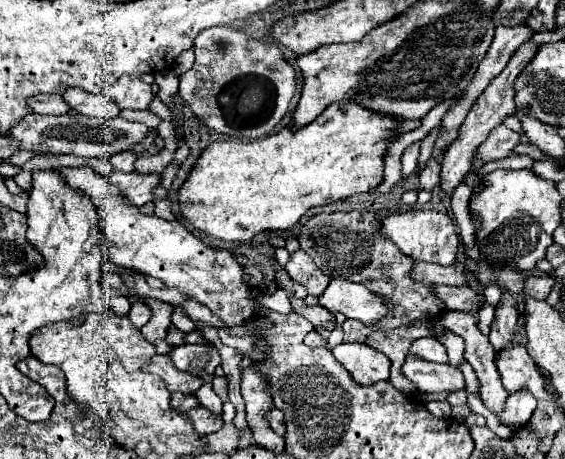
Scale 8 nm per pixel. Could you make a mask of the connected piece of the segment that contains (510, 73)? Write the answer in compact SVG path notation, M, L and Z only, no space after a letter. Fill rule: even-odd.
M525 42L519 46L517 54L513 54L513 58L507 62L507 66L503 68L503 72L499 76L493 78L493 82L489 82L489 86L485 88L485 92L481 94L481 98L477 98L477 102L473 104L473 108L469 110L461 130L459 130L459 136L457 140L447 148L445 152L445 158L443 158L443 164L441 164L441 180L439 180L439 188L445 192L445 194L451 194L455 190L455 186L461 182L463 174L471 170L471 160L473 160L473 154L477 150L477 146L489 136L489 132L499 126L503 122L503 118L509 114L515 112L515 90L513 90L513 82L517 78L517 74L527 66L527 62L535 56L537 52L537 44L531 44L531 42Z

